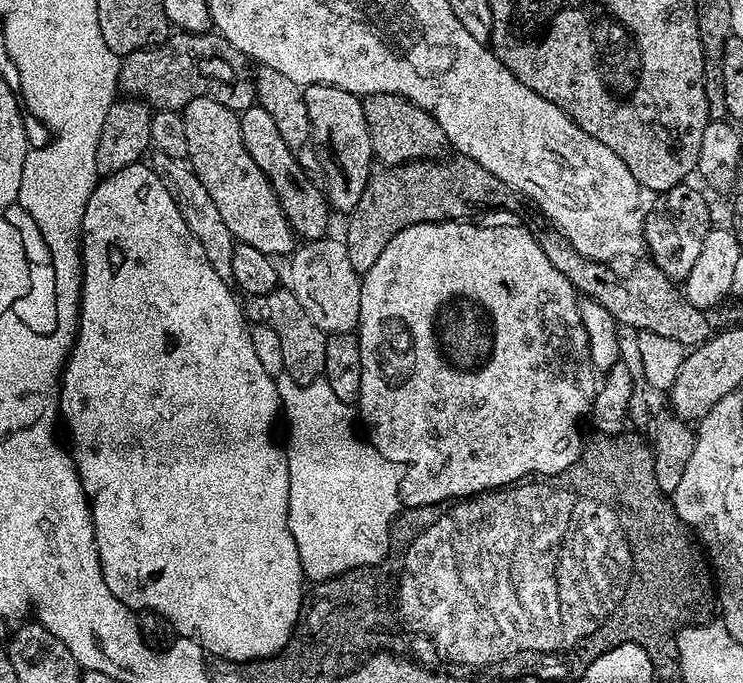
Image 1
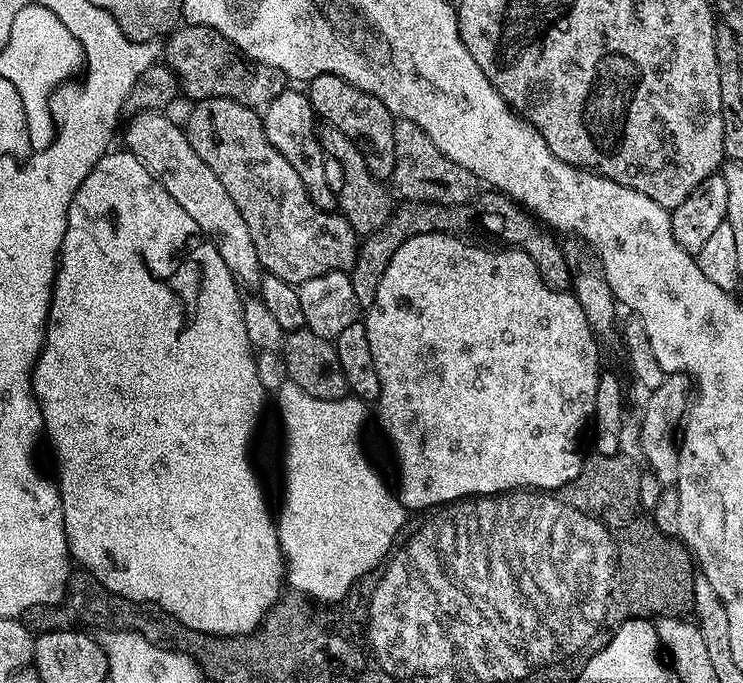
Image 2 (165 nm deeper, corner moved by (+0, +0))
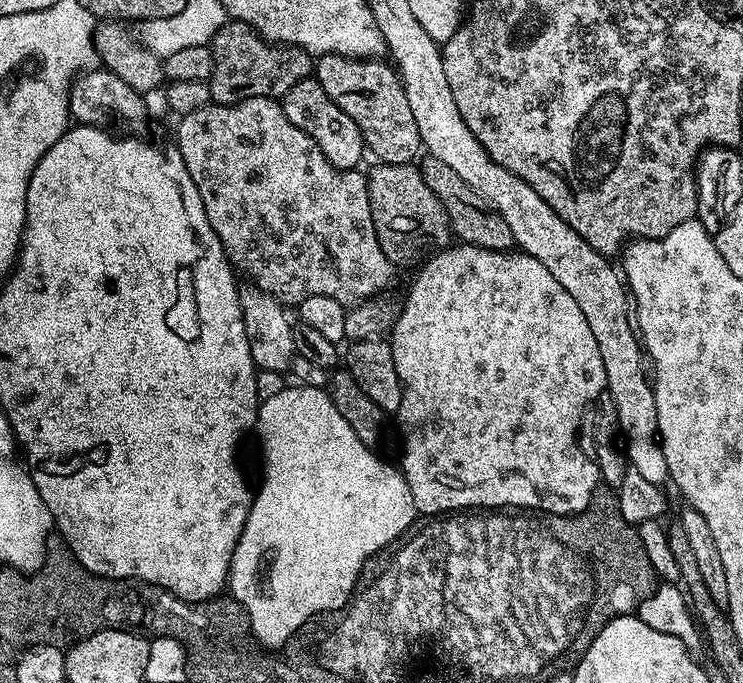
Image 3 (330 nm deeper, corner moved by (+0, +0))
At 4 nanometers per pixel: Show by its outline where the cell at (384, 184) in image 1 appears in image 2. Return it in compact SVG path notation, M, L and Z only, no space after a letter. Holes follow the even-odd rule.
M484 190L475 200L467 204L422 204L404 202L397 207L392 217L374 234L363 237L356 250L356 261L350 269L354 298L360 303L361 309L367 310L374 302L374 294L378 294L378 282L382 282L382 274L386 274L386 266L390 266L390 258L394 258L394 250L406 242L406 238L414 238L427 232L450 232L468 234L471 228L481 228L488 236L500 240L501 245L515 246L519 252L526 253L539 270L542 282L559 292L565 291L570 284L568 257L565 249L556 245L557 237L542 227L520 204L503 192ZM488 191L488 192L484 192ZM532 220L533 221L532 221ZM536 224L537 225L536 225ZM540 227L540 228L539 228ZM552 235L552 236L550 236Z

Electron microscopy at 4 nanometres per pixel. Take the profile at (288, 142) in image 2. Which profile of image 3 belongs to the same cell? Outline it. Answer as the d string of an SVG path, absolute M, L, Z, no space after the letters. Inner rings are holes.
M315 78L290 86L290 90L282 98L282 107L286 118L312 139L325 159L337 170L355 169L358 165L356 163L366 156L364 139L358 126L354 126L354 122L350 122L350 118L342 114L342 110L338 110L338 106L334 106L330 98L326 98L326 92Z

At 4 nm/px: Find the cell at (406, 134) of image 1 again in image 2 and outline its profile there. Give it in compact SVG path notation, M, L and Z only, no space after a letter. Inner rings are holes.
M397 119L394 126L394 170L391 183L396 184L395 191L400 191L404 198L422 204L467 204L478 195L476 176L470 174L470 170L458 166L458 162L446 158L446 154L442 154L442 150L430 142L422 126L402 119Z

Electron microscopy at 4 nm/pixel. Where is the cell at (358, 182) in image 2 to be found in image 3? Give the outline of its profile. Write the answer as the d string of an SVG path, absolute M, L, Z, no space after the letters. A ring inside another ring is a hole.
M379 162L373 165L373 168L366 172L370 214L376 227L376 238L386 258L393 262L399 261L400 252L424 248L428 240L432 244L440 244L436 246L447 245L448 236L450 237L448 215L438 198L434 198L434 194L426 186L417 165ZM411 232L412 236L408 236Z

